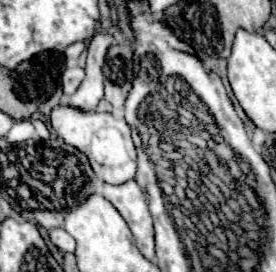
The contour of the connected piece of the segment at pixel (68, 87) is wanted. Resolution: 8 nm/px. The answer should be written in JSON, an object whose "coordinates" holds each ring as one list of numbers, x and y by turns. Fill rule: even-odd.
{"coordinates":[[67,68,63,72,63,76,61,76,65,94,73,94,79,88,79,84,81,84,83,78,85,78,85,70,83,68]]}

